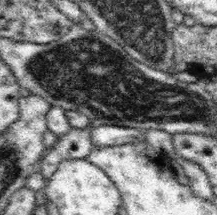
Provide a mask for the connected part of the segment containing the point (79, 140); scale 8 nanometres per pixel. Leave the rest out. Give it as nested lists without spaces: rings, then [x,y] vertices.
[[[92,123],[84,129],[71,128],[67,135],[58,140],[52,148],[50,154],[40,161],[38,171],[48,181],[60,165],[60,161],[67,159],[84,159],[92,149],[91,129],[95,125]]]

